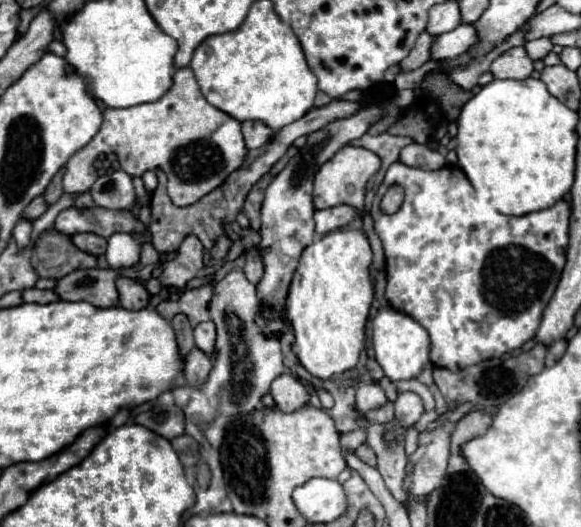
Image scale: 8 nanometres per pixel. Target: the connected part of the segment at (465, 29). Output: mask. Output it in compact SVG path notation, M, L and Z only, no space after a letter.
M459 24L455 30L439 34L431 46L431 60L455 60L477 42L477 32L471 24Z

